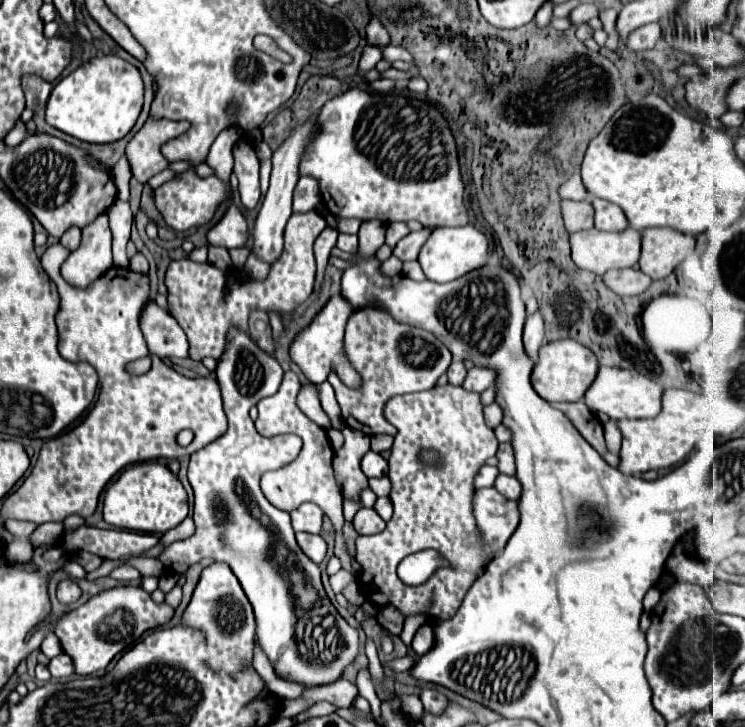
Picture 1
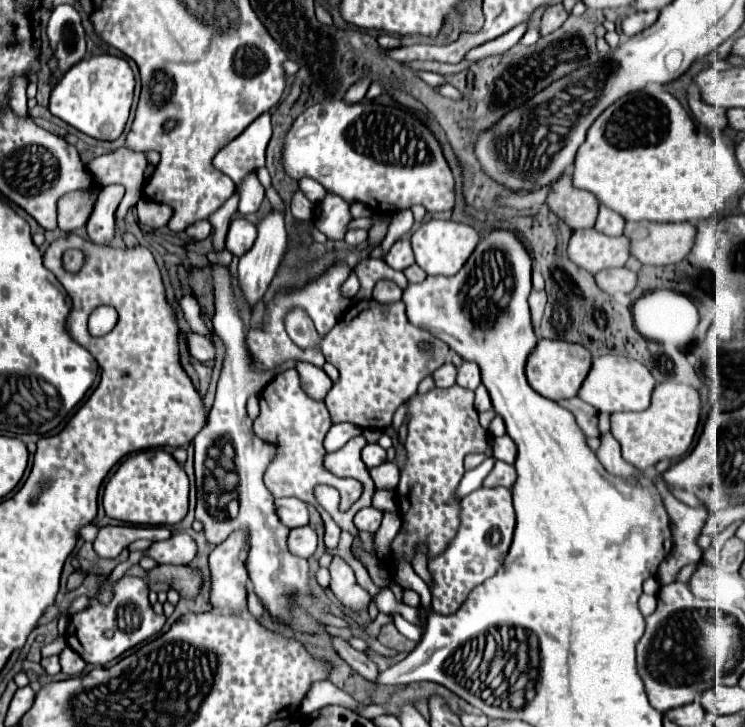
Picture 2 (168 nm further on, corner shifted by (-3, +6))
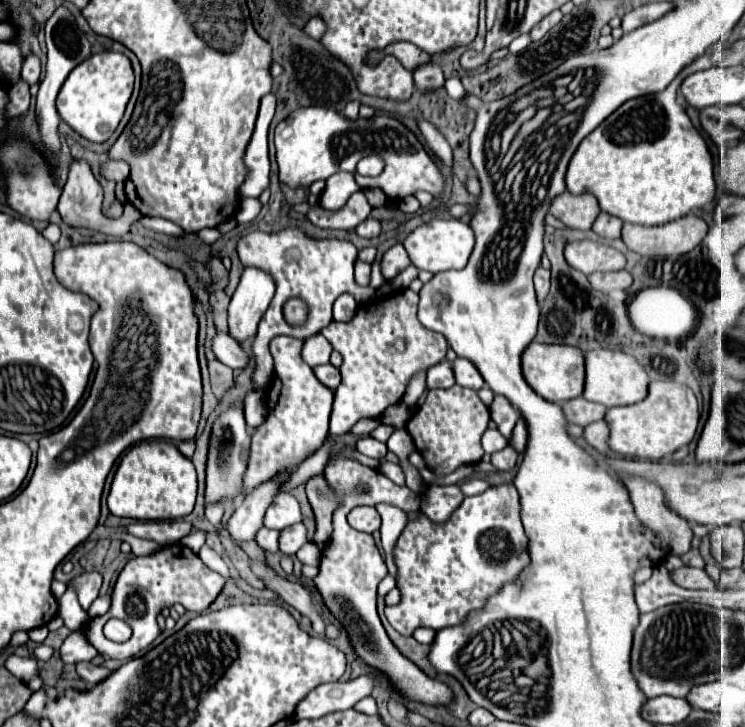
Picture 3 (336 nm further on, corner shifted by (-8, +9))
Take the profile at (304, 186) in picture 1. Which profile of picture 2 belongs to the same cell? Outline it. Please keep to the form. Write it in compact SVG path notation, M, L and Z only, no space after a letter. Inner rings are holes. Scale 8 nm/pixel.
M301 190L291 200L291 212L297 220L311 220L313 218L313 204L303 196Z

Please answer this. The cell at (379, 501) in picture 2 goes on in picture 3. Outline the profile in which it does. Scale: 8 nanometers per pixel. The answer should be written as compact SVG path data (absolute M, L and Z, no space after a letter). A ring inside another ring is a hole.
M380 503L376 505L380 517L382 517L382 547L386 551L386 555L392 555L394 547L396 547L396 539L400 537L404 525L406 525L406 513L390 503Z

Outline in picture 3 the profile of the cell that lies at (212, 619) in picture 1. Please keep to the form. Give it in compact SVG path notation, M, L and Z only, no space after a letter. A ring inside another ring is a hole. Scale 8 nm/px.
M276 479L276 483L264 483L256 487L246 499L236 507L232 517L228 519L228 533L232 537L232 543L240 547L240 543L256 541L256 533L264 527L264 513L268 505L272 503L274 495L280 489L280 483L284 479Z

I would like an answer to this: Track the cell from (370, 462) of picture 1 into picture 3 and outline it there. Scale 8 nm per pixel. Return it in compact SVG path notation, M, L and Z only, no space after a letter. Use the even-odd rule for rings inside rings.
M362 437L362 439L356 443L356 449L358 449L362 455L374 457L374 459L382 459L382 457L386 457L386 453L388 453L386 443L376 441L376 439L372 439L372 437Z

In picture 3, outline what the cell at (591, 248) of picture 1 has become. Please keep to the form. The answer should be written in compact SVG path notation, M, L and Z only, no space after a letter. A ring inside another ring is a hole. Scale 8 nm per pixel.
M590 239L568 243L564 255L570 267L584 271L584 275L590 275L594 271L618 271L626 265L626 257L618 249Z

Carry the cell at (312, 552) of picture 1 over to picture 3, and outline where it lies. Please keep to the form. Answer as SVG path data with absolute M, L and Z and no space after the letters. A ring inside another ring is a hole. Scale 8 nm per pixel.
M296 523L296 525L292 525L292 527L288 527L288 529L284 529L282 533L280 533L280 551L284 553L284 555L296 555L296 551L304 545L304 543L308 543L308 537L306 537L306 525L304 523Z

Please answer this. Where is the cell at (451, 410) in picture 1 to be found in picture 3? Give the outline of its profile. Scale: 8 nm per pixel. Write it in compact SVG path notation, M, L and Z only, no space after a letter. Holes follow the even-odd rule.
M454 385L452 389L430 389L422 407L408 421L406 429L412 435L426 467L436 477L444 477L454 473L464 463L478 463L482 459L484 449L480 445L480 439L488 427L488 421L488 407L480 401L476 391Z

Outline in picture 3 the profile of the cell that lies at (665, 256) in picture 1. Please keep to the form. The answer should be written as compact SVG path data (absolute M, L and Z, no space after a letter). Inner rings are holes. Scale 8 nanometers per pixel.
M686 215L684 219L676 219L672 223L644 227L634 223L624 223L622 241L628 249L648 255L648 257L672 257L690 253L700 245L706 237L708 225L698 215Z

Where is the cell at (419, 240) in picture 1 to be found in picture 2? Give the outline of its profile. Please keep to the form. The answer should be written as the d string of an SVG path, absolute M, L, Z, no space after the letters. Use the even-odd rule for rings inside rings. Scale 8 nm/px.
M397 240L391 250L385 254L385 262L393 268L393 270L405 270L409 268L415 258L413 258L413 250L411 244L407 240Z

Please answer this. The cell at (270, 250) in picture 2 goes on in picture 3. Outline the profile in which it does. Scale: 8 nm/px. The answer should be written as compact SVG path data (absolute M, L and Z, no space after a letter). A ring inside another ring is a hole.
M244 267L228 307L228 327L236 341L256 335L258 323L274 297L274 279L258 267Z

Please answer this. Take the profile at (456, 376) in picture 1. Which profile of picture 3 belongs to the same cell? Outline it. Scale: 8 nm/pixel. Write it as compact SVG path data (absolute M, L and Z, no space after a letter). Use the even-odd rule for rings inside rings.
M442 361L436 367L430 367L426 373L426 381L428 381L428 389L436 389L436 387L452 387L454 381L454 371L452 371L452 363L450 361Z

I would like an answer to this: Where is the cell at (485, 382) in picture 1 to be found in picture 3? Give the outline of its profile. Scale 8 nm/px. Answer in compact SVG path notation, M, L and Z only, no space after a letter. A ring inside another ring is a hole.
M456 359L452 363L452 369L454 369L454 377L456 377L456 383L458 385L464 385L464 387L474 389L474 391L478 391L484 385L482 375L474 367L472 361L468 361L468 359Z

